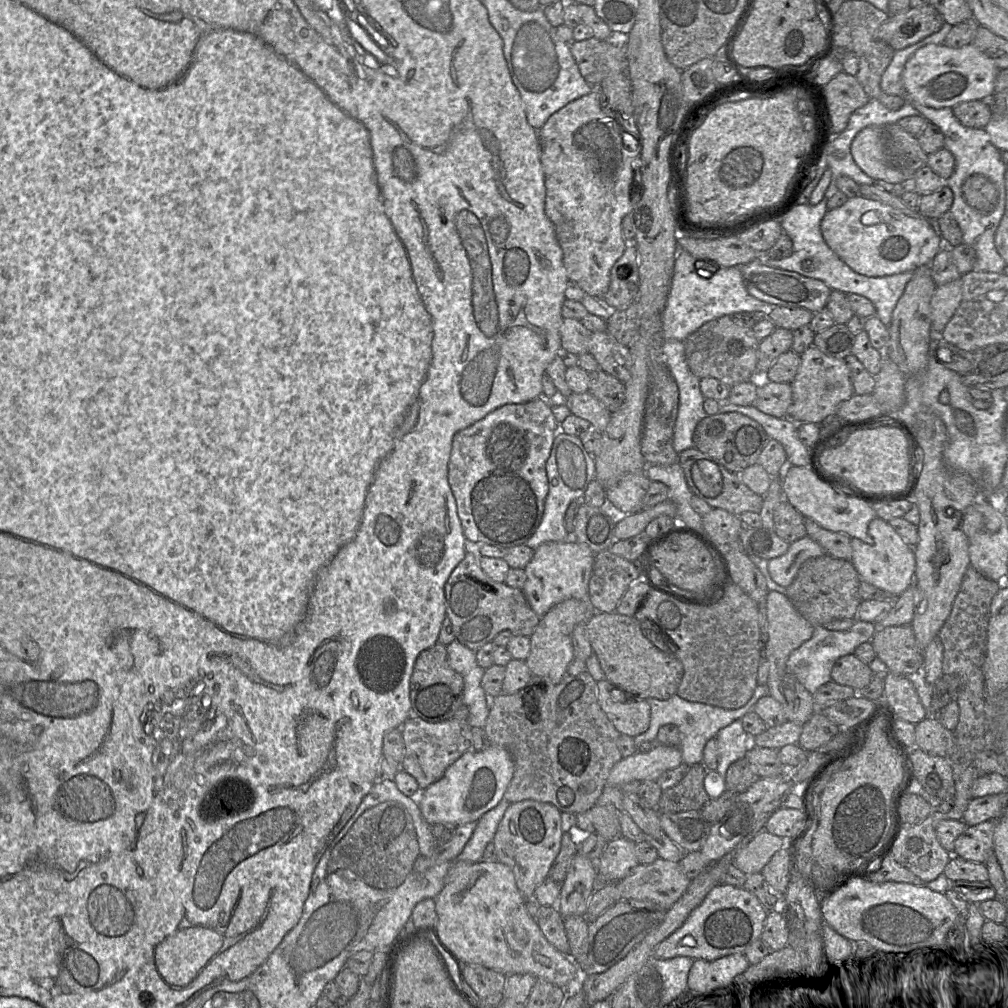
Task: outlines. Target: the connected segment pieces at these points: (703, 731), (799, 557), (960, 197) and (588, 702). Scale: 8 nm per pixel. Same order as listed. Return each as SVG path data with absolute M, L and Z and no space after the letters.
M757 685L751 699L743 707L734 710L726 710L706 704L689 702L676 694L667 700L648 699L651 709L650 726L645 733L634 738L634 743L639 748L642 743L653 742L656 740L660 727L667 724L673 724L680 732L679 747L682 752L683 763L688 766L702 764L704 748L708 741L715 738L721 729L736 720L742 719L744 715L753 710L760 698L767 695L769 695L768 686Z
M806 535L792 542L785 554L769 560L769 573L777 584L787 588L806 560L823 554L825 554L823 547Z
M911 103L920 114L937 125L944 135L944 147L955 158L953 174L944 180L953 192L953 203L949 211L957 221L963 236L963 243L970 245L976 251L973 271L1003 273L1007 266L998 253L994 237L1001 218L1005 212L1006 188L1005 171L1007 165L1003 162L1001 151L990 140L984 128L976 129L963 126L954 116L952 108L932 108L917 103Z
M588 671L567 674L559 683L532 675L522 690L494 698L484 730L492 745L505 748L513 757L514 774L504 795L510 804L534 800L552 804L561 813L579 815L596 805L612 768L623 759L618 748L621 734L601 709L597 682Z

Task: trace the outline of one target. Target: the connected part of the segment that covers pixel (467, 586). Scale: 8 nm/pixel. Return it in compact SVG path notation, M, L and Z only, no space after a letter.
M466 553L445 583L446 617L451 621L455 639L473 651L492 642L502 631L531 636L540 622L522 589L492 580L481 568L479 556Z

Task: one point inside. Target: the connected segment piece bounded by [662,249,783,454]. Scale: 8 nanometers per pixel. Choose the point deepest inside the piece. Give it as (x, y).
(693, 300)

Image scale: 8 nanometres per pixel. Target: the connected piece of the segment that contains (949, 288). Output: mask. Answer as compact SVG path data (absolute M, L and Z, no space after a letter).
M956 279L936 286L930 301L930 319L933 331L942 332L962 299L962 282Z

